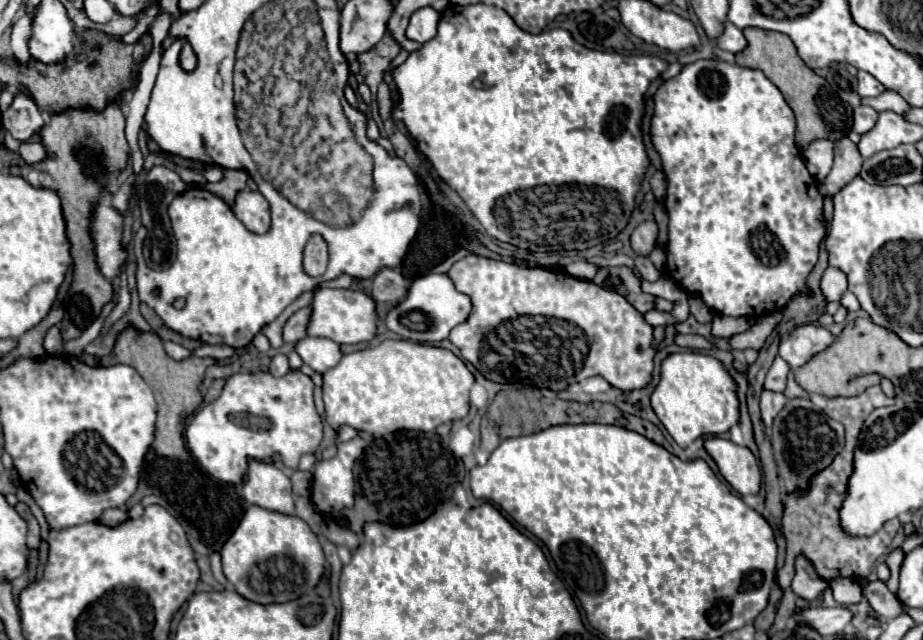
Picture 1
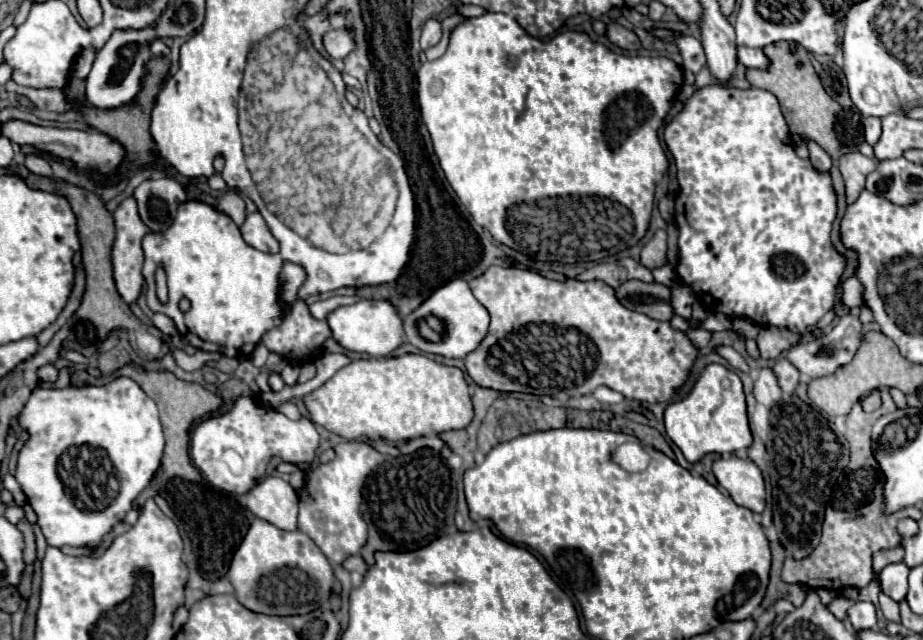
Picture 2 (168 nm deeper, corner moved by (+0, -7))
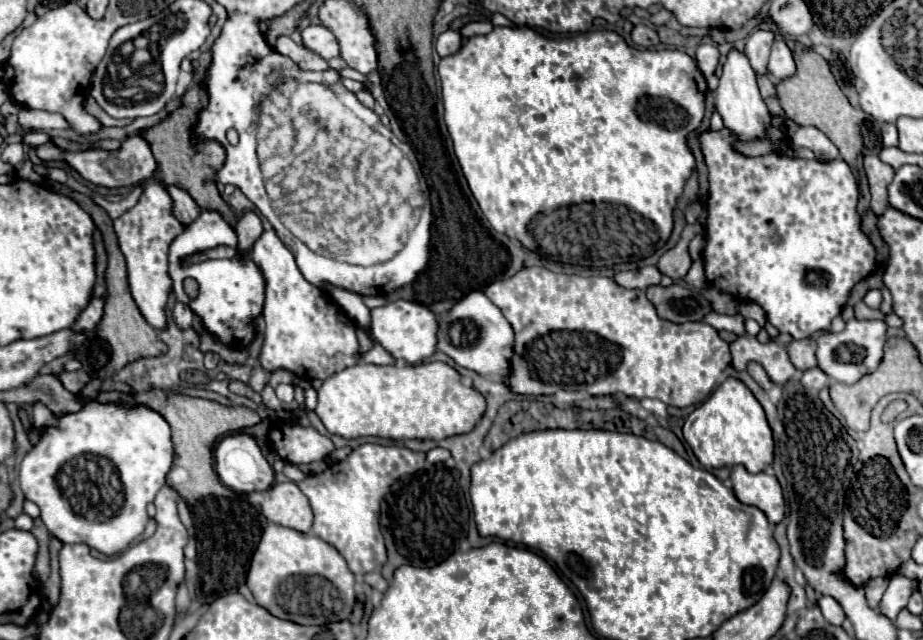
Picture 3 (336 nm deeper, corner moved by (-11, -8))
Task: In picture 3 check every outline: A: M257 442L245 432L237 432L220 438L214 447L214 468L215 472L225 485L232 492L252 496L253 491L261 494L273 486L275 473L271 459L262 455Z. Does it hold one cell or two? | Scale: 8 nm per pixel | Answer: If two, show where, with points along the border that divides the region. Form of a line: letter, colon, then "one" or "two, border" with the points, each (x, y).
A: one

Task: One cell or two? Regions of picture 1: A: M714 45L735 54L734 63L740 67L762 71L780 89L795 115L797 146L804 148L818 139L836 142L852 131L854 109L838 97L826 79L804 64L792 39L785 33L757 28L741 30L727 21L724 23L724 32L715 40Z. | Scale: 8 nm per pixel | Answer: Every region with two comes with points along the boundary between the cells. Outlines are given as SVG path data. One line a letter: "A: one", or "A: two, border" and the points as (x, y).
A: two, border (743, 30), (747, 44), (735, 54)

